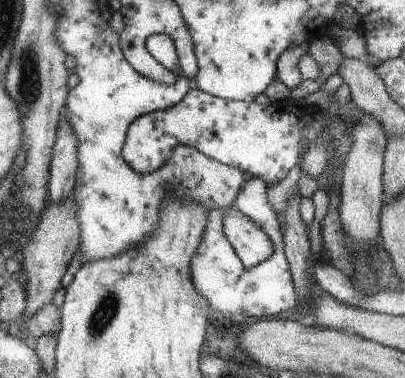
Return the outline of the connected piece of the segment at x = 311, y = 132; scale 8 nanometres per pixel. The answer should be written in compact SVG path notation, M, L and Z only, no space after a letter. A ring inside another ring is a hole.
M199 86L197 89L192 89L189 92L189 95L182 101L180 104L178 104L177 107L169 108L168 110L161 110L156 111L144 116L141 116L138 120L135 120L132 123L132 126L129 130L129 135L127 138L127 143L125 146L125 151L123 154L124 158L127 158L128 162L132 164L132 166L138 170L140 174L152 174L156 173L157 170L160 170L162 167L166 167L168 163L171 162L172 157L175 155L175 152L178 148L180 148L181 145L188 145L189 147L197 148L198 150L201 150L204 154L207 154L210 158L220 161L222 164L228 165L229 167L234 167L236 170L239 170L246 178L254 178L254 179L260 179L264 181L264 184L268 187L273 187L276 183L279 183L281 180L284 180L286 178L286 174L294 168L294 166L298 166L300 162L303 160L302 156L302 144L307 143L309 146L314 144L316 140L318 140L318 136L320 136L320 132L322 130L326 130L328 132L328 165L327 167L331 169L337 169L337 168L343 168L345 165L346 157L348 156L350 147L352 146L353 140L352 135L350 132L349 126L342 120L337 119L336 117L328 118L328 120L324 121L322 118L322 111L326 110L326 107L324 109L321 109L320 106L315 105L307 105L304 103L304 100L295 101L292 99L288 99L285 101L280 101L279 103L268 103L265 105L261 105L256 103L256 101L252 102L246 102L246 101L227 101L224 99L221 99L220 97L215 97L209 92L206 92L204 89L201 89Z

